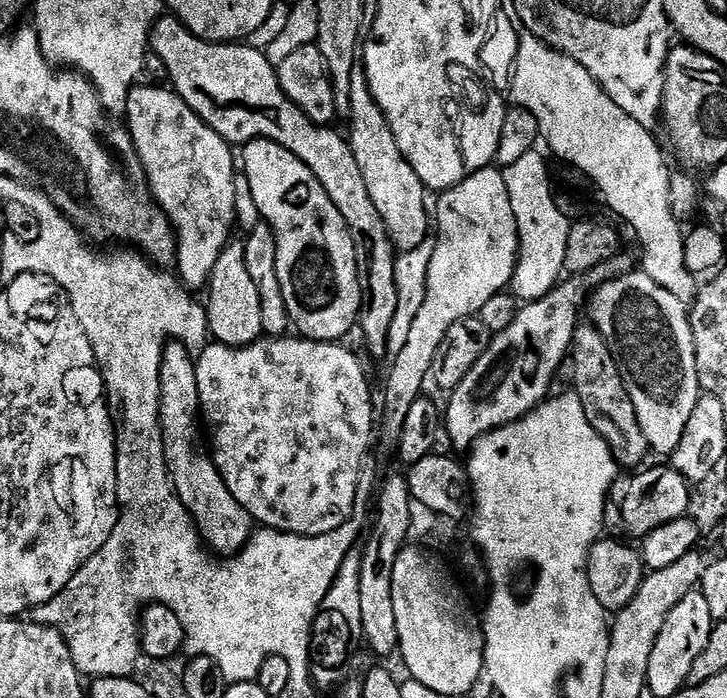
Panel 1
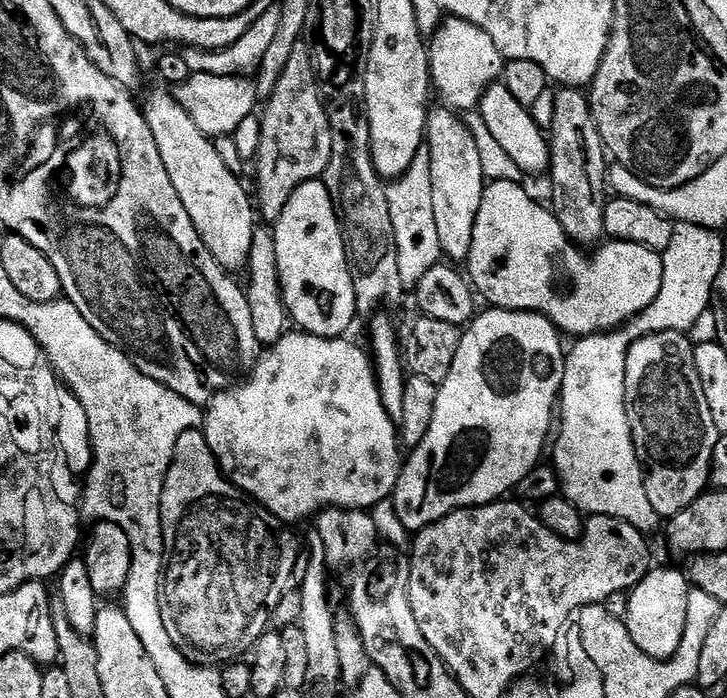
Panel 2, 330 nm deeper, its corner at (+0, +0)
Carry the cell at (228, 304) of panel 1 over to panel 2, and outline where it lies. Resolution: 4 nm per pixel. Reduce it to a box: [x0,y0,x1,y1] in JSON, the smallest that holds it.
[142,92,258,273]

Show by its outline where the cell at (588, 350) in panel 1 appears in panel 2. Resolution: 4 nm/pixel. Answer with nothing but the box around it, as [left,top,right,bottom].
[550,86,609,246]

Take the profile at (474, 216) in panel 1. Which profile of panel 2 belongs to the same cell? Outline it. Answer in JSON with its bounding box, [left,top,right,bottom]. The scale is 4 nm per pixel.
[466,180,664,338]

